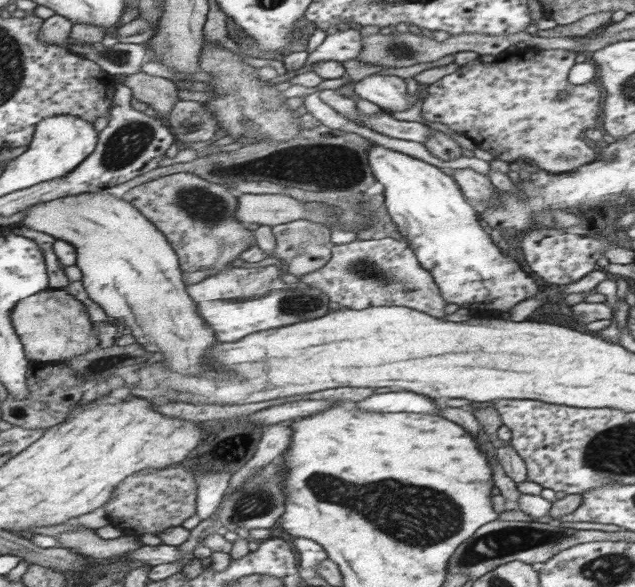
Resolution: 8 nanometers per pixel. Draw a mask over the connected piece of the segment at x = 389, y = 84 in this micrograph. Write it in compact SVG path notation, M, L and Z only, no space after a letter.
M373 74L373 75L369 75L369 77L365 77L365 79L363 79L362 81L357 81L357 83L351 83L350 82L350 78L348 75L345 76L345 78L349 79L349 83L347 85L351 86L351 88L353 88L353 92L355 92L355 94L357 96L360 96L361 99L369 101L371 103L374 103L375 105L378 105L380 108L385 109L385 111L391 111L391 112L395 112L395 111L403 111L405 109L409 109L419 98L420 95L417 95L417 93L415 93L414 95L409 95L407 93L407 82L408 79L403 79L403 77L397 77L397 75L378 75L378 74Z

